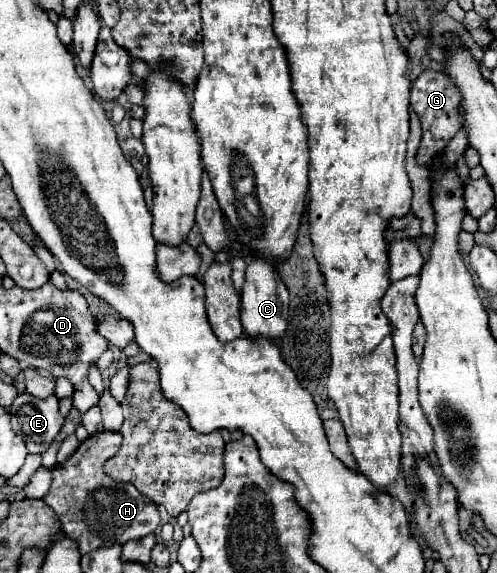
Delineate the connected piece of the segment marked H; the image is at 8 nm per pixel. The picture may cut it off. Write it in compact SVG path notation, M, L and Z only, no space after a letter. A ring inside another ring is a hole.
M102 431L80 443L76 453L54 467L52 485L42 501L54 509L62 521L64 535L80 543L82 555L110 545L110 535L114 543L122 545L130 539L142 539L148 533L154 533L160 525L160 515L156 505L144 497L132 483L116 481L104 475L104 463L120 451L122 435ZM114 531L114 533L112 533Z

